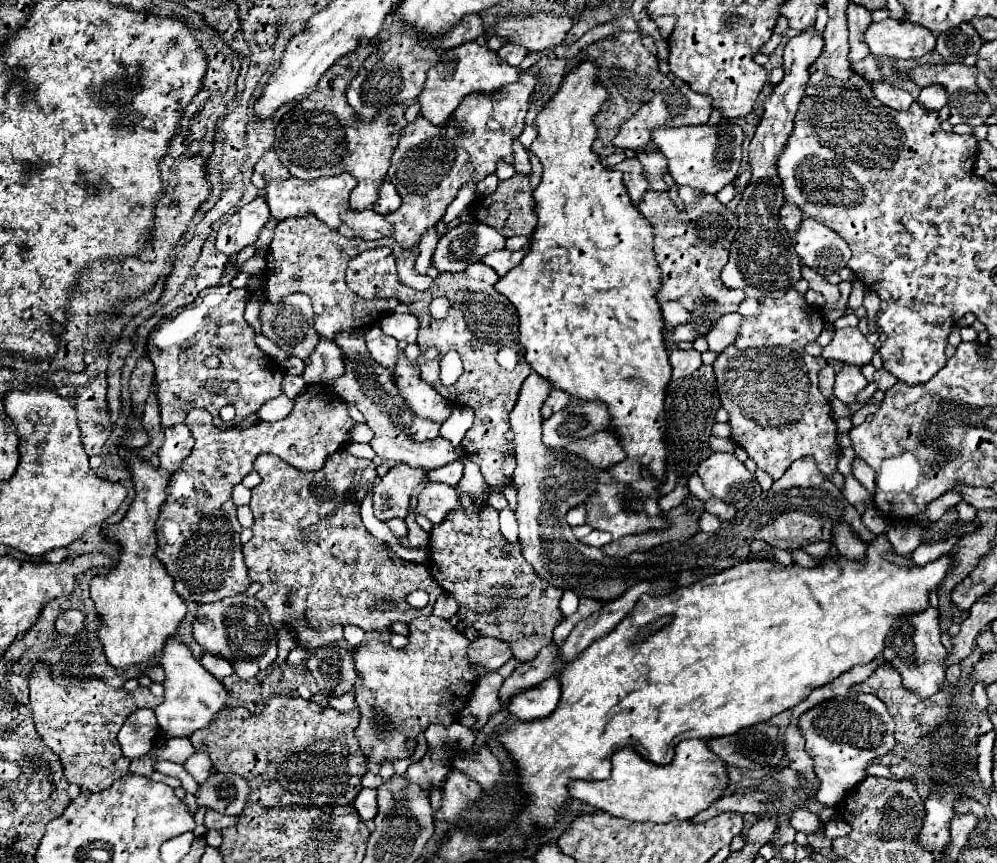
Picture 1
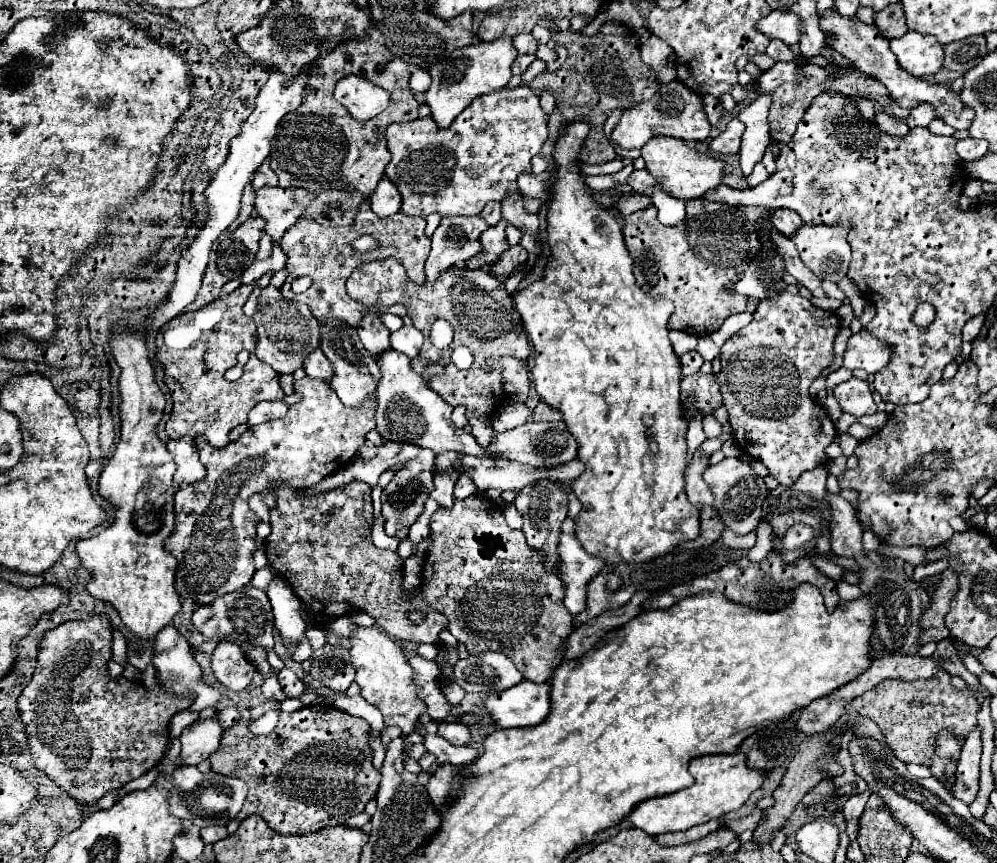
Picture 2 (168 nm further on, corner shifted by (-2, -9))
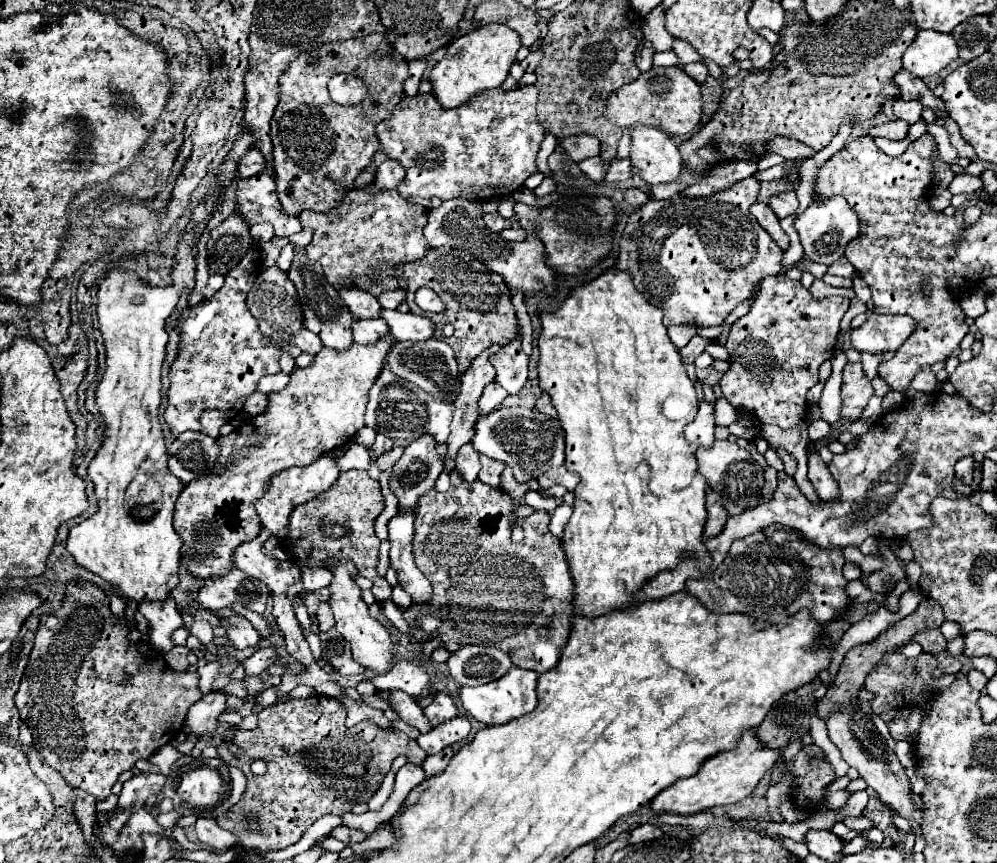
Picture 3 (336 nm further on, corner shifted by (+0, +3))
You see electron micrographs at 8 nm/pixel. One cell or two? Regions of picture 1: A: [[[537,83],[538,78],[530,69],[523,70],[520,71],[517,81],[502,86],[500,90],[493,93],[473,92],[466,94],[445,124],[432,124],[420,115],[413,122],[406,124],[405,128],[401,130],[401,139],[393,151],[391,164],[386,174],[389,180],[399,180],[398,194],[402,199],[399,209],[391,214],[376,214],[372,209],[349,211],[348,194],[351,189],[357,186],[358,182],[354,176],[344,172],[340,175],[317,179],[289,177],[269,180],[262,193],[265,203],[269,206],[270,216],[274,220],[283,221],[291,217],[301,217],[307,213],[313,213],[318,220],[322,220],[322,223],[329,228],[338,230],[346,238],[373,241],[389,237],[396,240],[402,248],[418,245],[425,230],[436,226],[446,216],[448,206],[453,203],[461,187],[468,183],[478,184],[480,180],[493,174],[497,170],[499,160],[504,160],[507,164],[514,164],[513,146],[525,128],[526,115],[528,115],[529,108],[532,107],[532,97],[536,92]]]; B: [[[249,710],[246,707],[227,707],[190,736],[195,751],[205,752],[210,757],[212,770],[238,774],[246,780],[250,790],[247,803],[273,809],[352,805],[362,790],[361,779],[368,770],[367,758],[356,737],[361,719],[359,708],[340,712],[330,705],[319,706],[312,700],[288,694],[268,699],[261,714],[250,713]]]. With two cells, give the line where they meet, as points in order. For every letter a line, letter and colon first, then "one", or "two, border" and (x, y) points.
A: one
B: one

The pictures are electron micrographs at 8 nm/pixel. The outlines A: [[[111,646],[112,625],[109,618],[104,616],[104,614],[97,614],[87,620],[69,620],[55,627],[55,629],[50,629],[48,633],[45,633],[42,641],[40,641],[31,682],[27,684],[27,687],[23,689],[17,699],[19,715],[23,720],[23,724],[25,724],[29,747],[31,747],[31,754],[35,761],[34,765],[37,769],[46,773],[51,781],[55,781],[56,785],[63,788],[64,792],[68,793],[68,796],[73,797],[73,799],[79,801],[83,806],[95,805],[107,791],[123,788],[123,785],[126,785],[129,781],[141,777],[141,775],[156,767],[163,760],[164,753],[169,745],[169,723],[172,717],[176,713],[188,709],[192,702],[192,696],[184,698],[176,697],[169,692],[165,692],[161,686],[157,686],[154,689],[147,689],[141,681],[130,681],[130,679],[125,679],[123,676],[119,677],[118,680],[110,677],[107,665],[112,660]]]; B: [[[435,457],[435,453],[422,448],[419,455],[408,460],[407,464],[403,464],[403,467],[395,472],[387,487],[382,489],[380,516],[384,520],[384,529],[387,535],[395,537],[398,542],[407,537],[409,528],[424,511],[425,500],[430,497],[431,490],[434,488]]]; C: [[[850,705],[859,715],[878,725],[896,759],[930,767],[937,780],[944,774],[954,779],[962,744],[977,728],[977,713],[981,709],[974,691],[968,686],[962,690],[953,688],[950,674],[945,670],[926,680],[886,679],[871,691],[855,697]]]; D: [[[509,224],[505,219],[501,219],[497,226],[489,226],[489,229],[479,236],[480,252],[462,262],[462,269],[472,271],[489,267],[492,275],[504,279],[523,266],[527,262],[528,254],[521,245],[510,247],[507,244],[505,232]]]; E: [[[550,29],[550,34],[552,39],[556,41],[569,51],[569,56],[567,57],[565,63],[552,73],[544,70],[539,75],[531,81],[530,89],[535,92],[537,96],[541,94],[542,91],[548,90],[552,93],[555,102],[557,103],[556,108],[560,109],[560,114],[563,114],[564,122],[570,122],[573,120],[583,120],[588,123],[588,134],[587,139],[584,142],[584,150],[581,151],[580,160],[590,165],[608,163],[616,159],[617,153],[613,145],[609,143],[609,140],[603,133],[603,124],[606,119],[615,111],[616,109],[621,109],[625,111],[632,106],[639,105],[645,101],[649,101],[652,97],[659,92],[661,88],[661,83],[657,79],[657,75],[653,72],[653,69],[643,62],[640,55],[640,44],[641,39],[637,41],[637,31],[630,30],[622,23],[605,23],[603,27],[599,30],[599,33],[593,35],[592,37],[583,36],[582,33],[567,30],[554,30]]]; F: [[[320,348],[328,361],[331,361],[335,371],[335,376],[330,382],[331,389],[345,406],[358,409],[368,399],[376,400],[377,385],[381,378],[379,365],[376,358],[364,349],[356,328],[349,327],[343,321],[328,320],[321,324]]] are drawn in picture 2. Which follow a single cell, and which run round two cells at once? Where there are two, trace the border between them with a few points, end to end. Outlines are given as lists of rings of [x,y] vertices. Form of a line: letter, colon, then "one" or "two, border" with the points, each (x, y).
A: one
B: one
C: two, border (961, 744), (947, 729), (941, 730), (937, 735), (930, 766)
D: two, border (510, 248), (501, 258), (489, 267)
E: one
F: one

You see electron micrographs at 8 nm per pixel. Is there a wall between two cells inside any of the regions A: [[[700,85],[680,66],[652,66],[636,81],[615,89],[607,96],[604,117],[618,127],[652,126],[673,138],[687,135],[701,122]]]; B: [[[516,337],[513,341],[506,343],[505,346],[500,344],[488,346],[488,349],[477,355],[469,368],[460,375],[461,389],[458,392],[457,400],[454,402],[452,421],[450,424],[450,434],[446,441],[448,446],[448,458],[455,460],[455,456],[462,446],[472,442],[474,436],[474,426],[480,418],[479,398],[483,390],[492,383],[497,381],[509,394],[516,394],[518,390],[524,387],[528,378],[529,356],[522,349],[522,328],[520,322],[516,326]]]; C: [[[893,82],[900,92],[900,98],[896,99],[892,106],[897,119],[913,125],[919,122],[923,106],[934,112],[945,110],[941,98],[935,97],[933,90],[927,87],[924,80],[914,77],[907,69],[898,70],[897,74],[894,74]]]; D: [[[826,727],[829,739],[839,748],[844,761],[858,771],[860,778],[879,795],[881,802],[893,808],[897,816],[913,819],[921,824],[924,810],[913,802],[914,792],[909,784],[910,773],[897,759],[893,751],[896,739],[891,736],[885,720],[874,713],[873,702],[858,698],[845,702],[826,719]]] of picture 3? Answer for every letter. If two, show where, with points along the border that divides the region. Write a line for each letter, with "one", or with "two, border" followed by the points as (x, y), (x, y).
A: one
B: two, border (502, 346), (489, 359), (495, 371), (495, 380)
C: two, border (899, 98), (918, 100), (923, 105)
D: one

